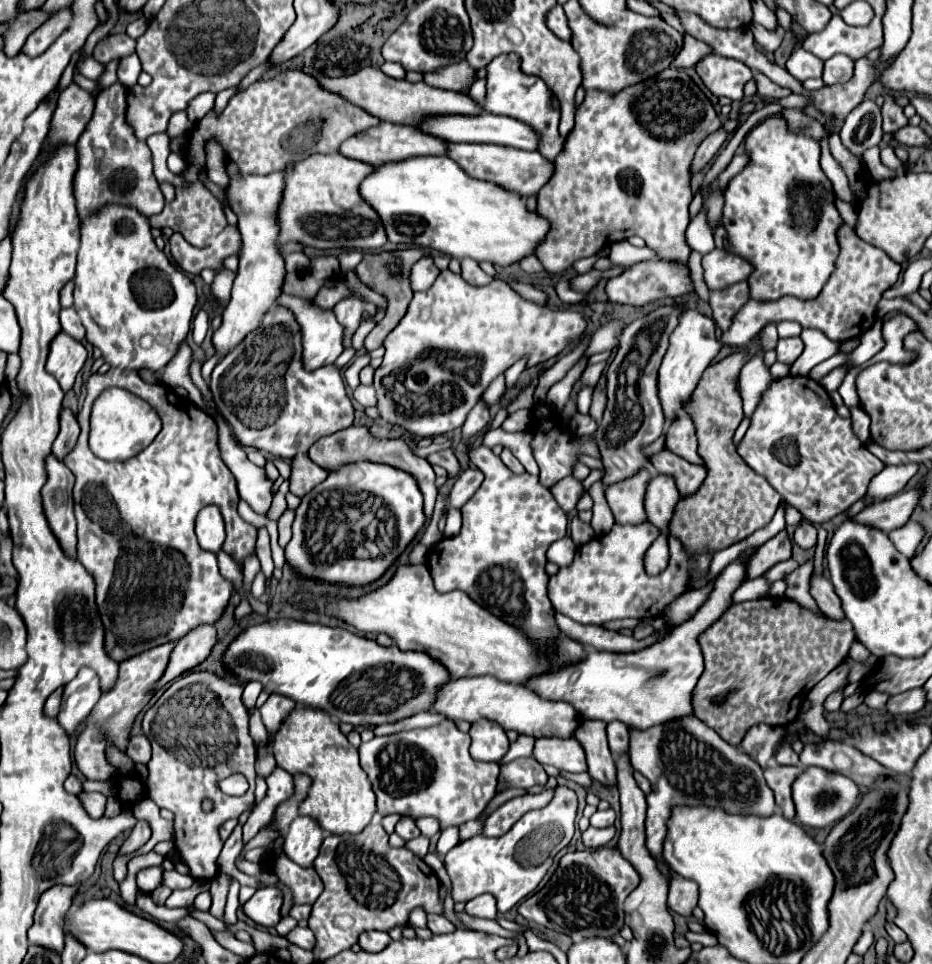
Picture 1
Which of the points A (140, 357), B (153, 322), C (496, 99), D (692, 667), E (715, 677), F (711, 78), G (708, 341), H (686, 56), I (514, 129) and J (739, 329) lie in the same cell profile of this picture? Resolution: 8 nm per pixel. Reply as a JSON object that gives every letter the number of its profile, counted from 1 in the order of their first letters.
{"A":1,"B":1,"C":2,"D":3,"E":4,"F":5,"G":6,"H":7,"I":8,"J":9}

